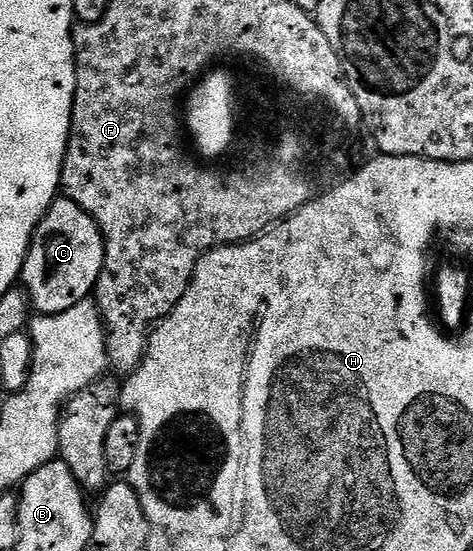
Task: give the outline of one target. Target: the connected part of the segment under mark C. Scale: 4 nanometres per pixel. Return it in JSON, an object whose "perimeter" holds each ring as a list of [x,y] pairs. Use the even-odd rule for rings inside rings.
{"perimeter":[[[55,198],[36,228],[22,269],[20,282],[31,307],[39,315],[59,314],[68,312],[72,304],[87,301],[93,295],[94,285],[104,268],[105,251],[106,240],[92,216],[70,198]]]}

